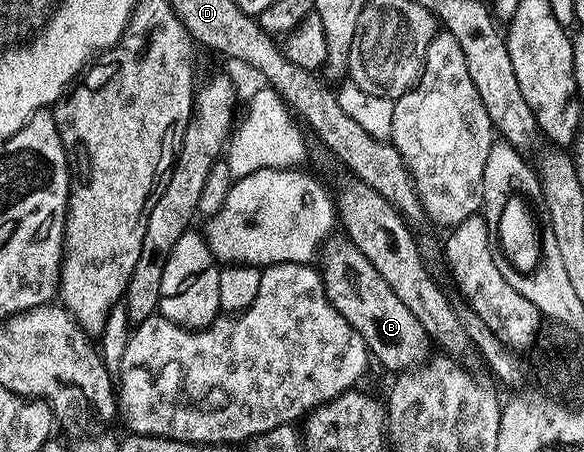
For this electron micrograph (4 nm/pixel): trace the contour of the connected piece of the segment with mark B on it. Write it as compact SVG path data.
M330 237L319 255L321 283L325 285L329 302L347 320L347 324L363 336L370 355L376 361L378 358L387 369L404 372L422 365L431 354L429 333L423 324L419 324L415 312L395 296L391 284L383 280L375 264L348 237L337 237Z

